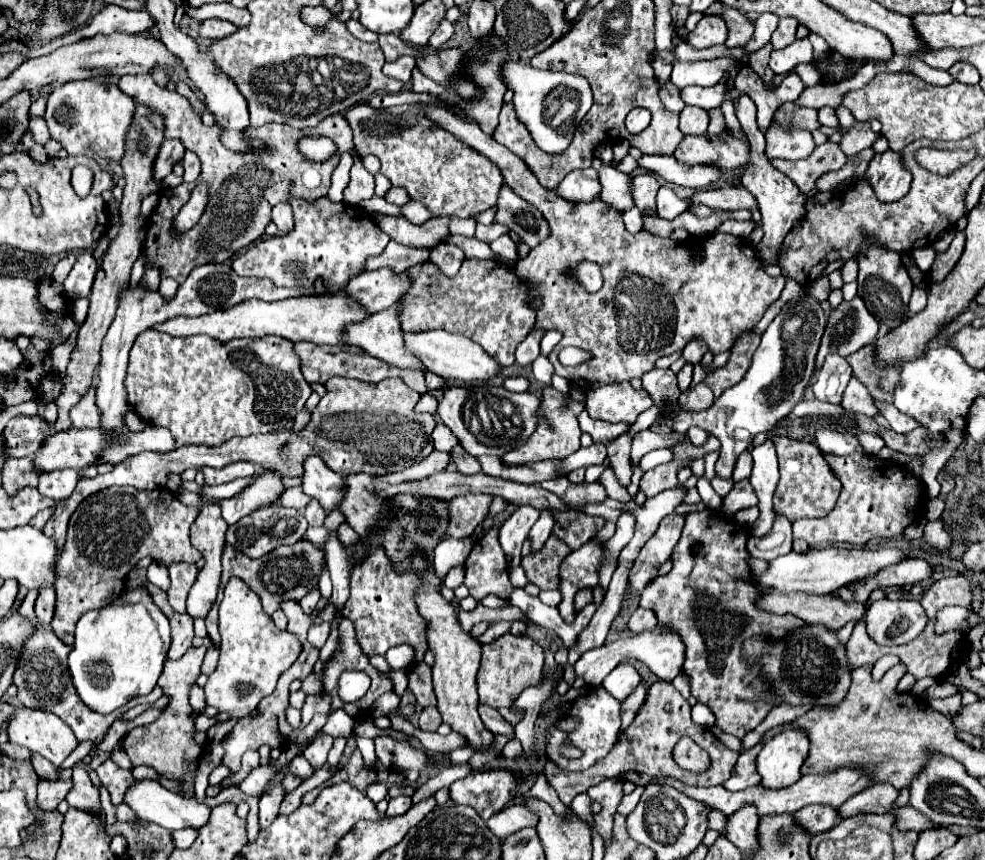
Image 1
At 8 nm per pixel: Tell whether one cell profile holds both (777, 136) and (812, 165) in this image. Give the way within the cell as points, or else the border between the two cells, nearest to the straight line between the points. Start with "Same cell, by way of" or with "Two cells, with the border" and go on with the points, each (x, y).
Two cells, with the border (771, 161), (779, 158), (790, 161), (800, 160), (806, 158), (807, 156), (810, 156), (811, 152), (813, 152), (816, 146)

